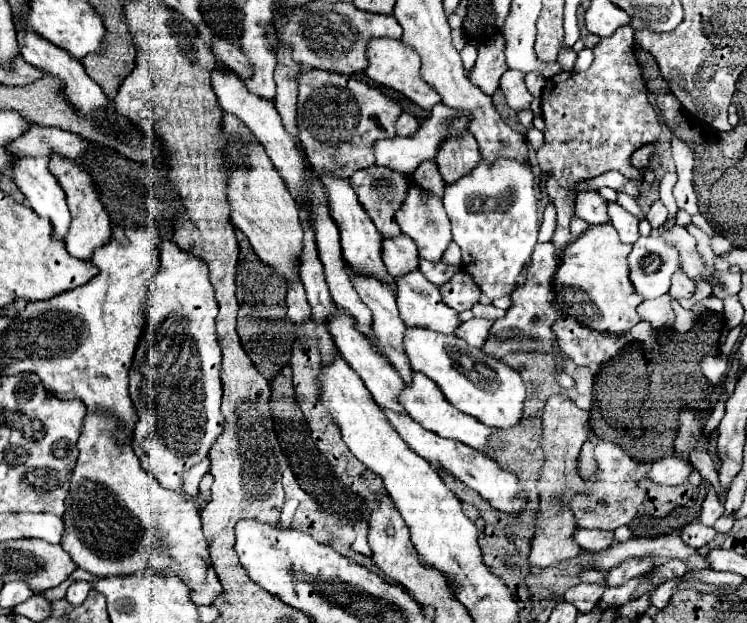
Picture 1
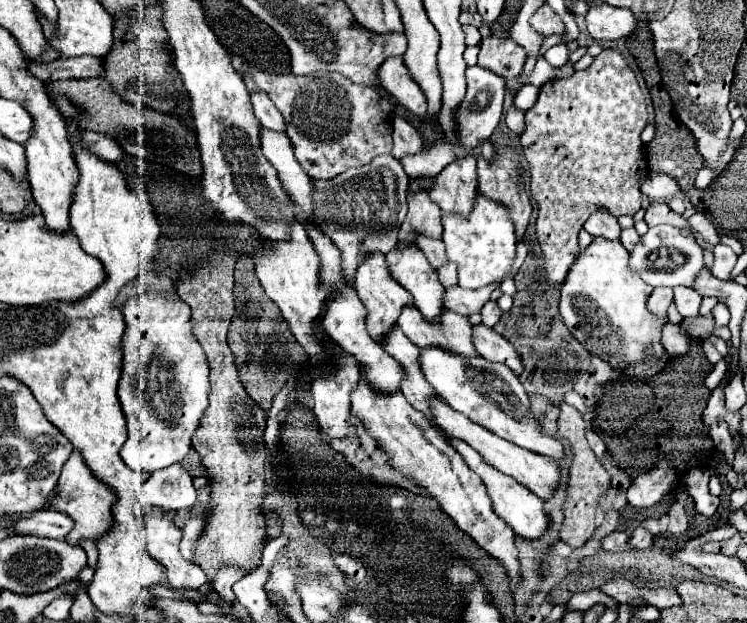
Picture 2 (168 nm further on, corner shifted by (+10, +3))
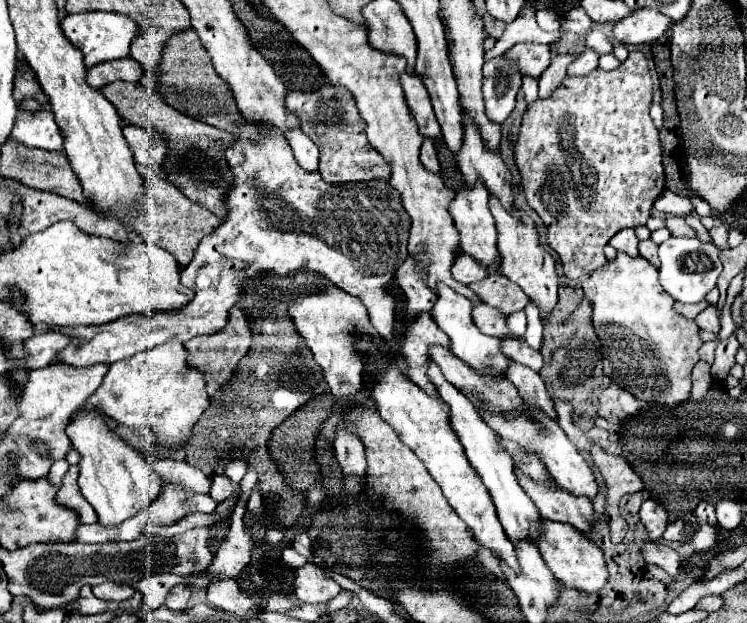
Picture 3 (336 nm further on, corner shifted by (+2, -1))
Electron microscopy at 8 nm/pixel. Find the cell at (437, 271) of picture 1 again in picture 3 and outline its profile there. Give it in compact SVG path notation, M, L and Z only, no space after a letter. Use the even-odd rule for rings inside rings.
M497 273L497 277L489 277L483 281L477 281L473 285L467 285L473 293L477 293L485 303L497 307L503 315L521 311L529 297L519 289L519 285L513 285L513 281L509 281L505 275Z

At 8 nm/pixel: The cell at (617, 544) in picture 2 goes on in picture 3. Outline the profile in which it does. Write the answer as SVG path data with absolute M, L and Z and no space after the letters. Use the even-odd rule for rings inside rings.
M645 543L641 549L639 549L641 557L645 559L647 565L655 565L659 569L663 569L665 573L669 575L675 575L677 573L677 567L685 561L683 557L679 557L679 553L667 545L659 545L659 543Z

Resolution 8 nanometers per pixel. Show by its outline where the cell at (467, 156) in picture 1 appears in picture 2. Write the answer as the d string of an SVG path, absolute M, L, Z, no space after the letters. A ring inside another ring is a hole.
M469 155L461 161L453 161L435 177L435 185L429 189L429 197L437 201L441 215L461 213L461 217L469 217L469 209L473 209L473 197L477 197L475 169L475 157Z

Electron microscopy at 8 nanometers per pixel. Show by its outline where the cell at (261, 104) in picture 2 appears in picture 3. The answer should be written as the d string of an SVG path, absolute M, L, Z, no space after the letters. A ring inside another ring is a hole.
M287 129L283 135L289 141L297 161L301 161L301 165L305 165L307 171L317 171L317 161L319 161L317 145L301 129Z

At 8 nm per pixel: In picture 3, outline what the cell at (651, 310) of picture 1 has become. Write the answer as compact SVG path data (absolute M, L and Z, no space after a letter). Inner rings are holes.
M675 301L675 309L687 317L687 319L695 319L695 315L707 305L707 301L701 301L701 303L681 303L681 301Z

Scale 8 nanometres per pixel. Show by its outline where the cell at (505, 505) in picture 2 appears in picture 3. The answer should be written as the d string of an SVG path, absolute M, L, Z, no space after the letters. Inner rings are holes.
M543 519L537 523L539 525L539 537L533 537L531 543L539 549L543 561L547 563L547 567L551 569L551 573L567 587L579 589L579 591L587 591L587 593L595 593L597 589L601 589L607 581L607 567L605 567L605 559L603 553L597 545L589 543L575 527L571 527L569 523L555 523L551 519Z

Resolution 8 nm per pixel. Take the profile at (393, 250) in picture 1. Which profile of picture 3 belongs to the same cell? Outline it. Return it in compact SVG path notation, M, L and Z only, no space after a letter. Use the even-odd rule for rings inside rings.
M439 283L439 285L437 285L437 299L435 299L433 307L431 307L431 315L433 315L433 319L437 321L439 329L447 333L447 337L449 337L449 341L451 341L451 351L453 351L461 361L465 361L467 365L471 365L471 367L477 369L477 371L483 371L483 369L489 369L489 371L507 371L509 357L501 353L501 349L499 349L499 339L487 337L487 335L483 335L483 333L475 327L475 323L471 321L471 307L473 307L473 303L471 303L467 297L463 297L463 295L455 293L451 287Z

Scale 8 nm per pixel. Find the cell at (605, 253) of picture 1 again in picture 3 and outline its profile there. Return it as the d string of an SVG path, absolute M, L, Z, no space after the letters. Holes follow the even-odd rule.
M617 253L613 261L607 261L607 265L595 269L581 287L593 309L595 333L603 343L601 355L605 375L621 389L633 393L643 401L657 401L667 407L685 401L691 391L691 369L699 361L697 349L703 341L699 339L699 327L695 325L695 321L687 321L673 309L671 295L665 293L657 281L657 269L653 269L653 265L649 265L649 261L645 261L643 257Z

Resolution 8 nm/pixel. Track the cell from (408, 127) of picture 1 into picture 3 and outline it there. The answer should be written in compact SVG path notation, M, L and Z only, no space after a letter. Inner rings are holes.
M429 137L423 139L423 145L421 145L421 161L423 165L433 171L433 173L439 173L439 161L437 161L437 153L435 153L435 147L433 147L433 141Z

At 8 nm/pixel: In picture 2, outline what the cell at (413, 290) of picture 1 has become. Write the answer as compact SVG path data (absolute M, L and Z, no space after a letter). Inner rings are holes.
M405 307L399 317L401 331L417 347L439 347L449 349L461 357L479 357L473 345L473 327L467 317L461 317L449 309L441 313L437 323L427 323L417 307Z

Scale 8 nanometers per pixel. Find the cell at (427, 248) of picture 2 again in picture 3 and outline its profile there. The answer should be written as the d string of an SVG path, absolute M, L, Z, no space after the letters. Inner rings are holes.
M457 251L455 253L453 265L451 265L451 273L453 273L455 281L466 285L481 281L485 277L483 265L477 259L469 257L465 251Z

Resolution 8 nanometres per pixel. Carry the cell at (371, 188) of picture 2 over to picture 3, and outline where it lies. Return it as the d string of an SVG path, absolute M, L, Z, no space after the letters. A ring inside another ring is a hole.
M243 115L235 121L237 139L225 149L225 157L233 175L233 181L223 195L225 217L223 223L201 239L201 245L195 251L193 261L181 271L181 285L191 289L193 299L173 311L155 312L151 316L134 314L115 319L105 325L81 325L75 329L53 327L55 331L69 333L77 339L75 345L69 345L65 353L61 353L61 361L77 367L91 367L97 363L115 363L133 357L139 351L145 351L153 345L165 343L169 337L179 337L187 343L195 335L207 335L223 329L227 323L227 311L237 303L237 295L241 293L241 283L245 279L255 279L259 273L271 275L289 275L301 269L317 271L325 275L333 285L345 289L347 293L359 297L367 307L371 325L379 331L381 337L391 339L395 335L395 309L391 293L393 273L403 265L407 253L409 239L409 215L403 209L401 195L391 187L389 177L359 181L359 183L327 183L321 179L319 171L305 171L295 159L289 143L283 133L267 123L249 123Z

